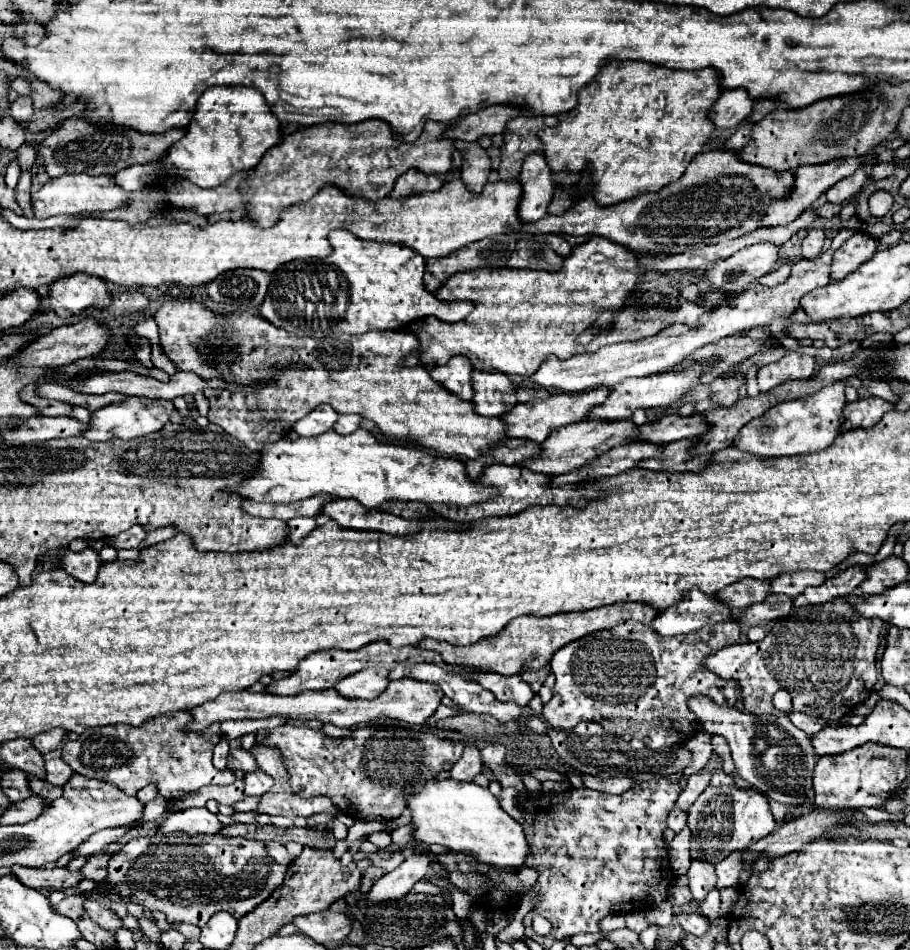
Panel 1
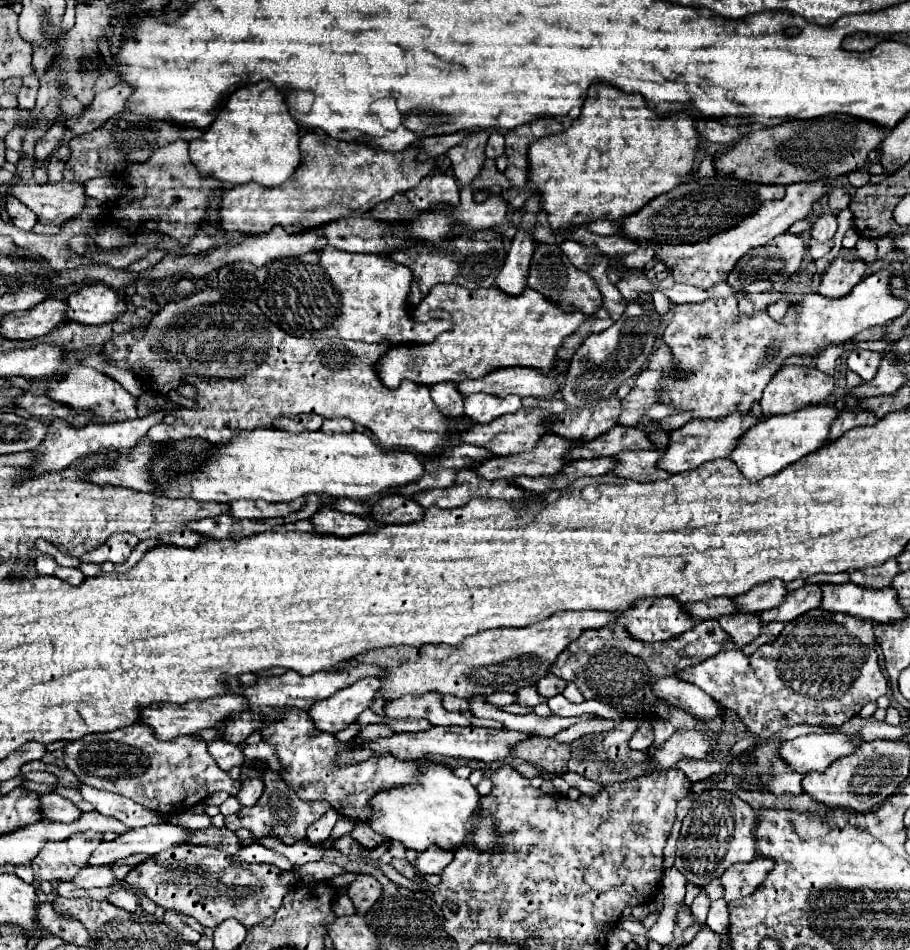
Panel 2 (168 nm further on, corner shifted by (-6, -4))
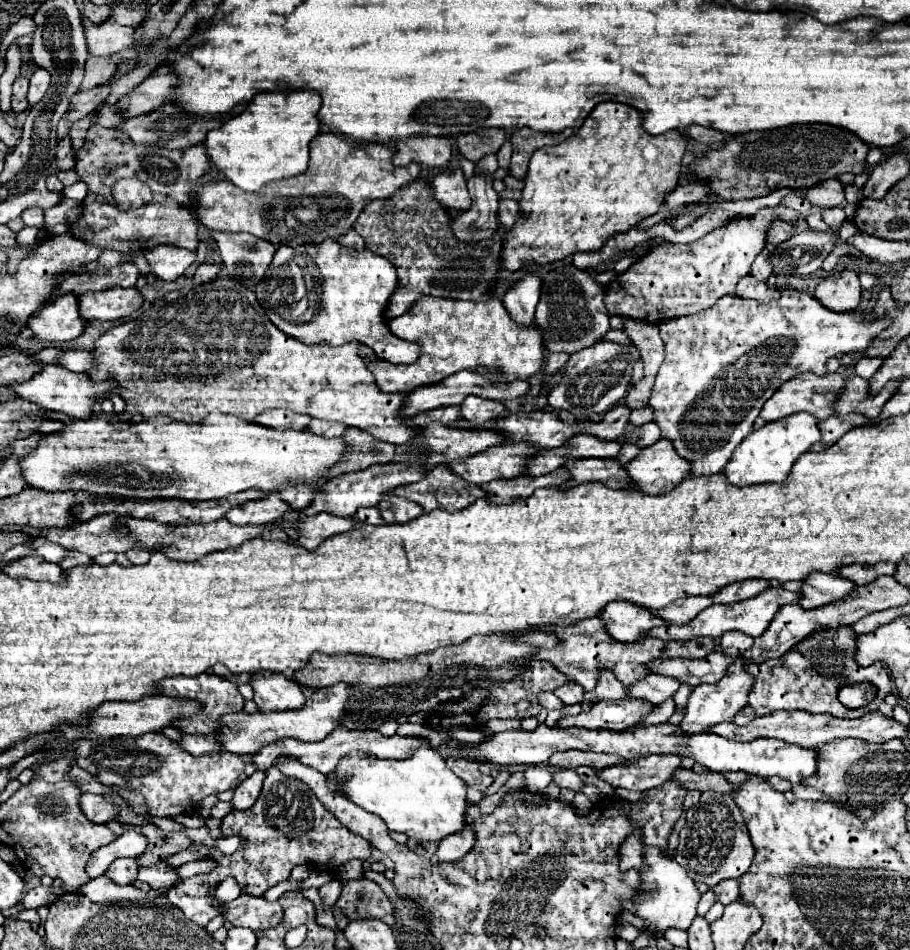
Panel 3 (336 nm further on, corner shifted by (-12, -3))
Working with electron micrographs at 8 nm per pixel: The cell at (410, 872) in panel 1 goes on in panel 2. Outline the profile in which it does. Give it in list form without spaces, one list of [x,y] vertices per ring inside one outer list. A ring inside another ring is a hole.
[[[430,847],[428,851],[418,853],[414,869],[416,869],[418,875],[440,873],[450,861],[452,861],[452,853],[450,851],[440,851],[440,847]]]

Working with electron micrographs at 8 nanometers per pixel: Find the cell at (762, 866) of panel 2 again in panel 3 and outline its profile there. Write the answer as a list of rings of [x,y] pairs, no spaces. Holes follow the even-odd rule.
[[[726,880],[726,882],[720,882],[720,884],[712,886],[712,892],[716,894],[718,902],[722,902],[726,906],[726,904],[738,900],[738,896],[740,896],[740,884],[738,884],[738,880]]]

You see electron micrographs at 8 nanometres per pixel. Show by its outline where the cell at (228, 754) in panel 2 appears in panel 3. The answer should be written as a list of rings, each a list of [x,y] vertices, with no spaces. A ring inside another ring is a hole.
[[[184,734],[178,742],[178,746],[192,754],[192,756],[202,756],[206,752],[212,752],[212,750],[220,750],[222,746],[218,746],[218,740],[214,734],[210,736],[204,736],[204,734]]]

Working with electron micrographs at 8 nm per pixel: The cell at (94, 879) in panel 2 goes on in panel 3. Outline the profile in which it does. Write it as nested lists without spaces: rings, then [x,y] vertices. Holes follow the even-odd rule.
[[[118,858],[114,864],[110,864],[106,876],[116,884],[134,884],[138,868],[140,864],[136,858]]]

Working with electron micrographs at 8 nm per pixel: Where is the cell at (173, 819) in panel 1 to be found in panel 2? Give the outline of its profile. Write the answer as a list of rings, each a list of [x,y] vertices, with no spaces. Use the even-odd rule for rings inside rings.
[[[158,823],[158,825],[146,825],[132,829],[114,841],[102,841],[96,851],[90,855],[88,865],[110,865],[118,859],[124,859],[132,853],[144,853],[144,855],[158,855],[160,851],[168,849],[170,845],[186,843],[194,837],[196,831],[172,825],[172,823]]]

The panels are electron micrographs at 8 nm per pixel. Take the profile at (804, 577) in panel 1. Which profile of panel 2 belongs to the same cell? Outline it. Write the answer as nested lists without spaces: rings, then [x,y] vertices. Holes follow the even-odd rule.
[[[772,579],[762,587],[752,587],[752,591],[738,595],[736,603],[740,603],[740,611],[766,611],[770,607],[774,609],[780,603],[784,603],[786,595],[786,583],[780,579]]]

